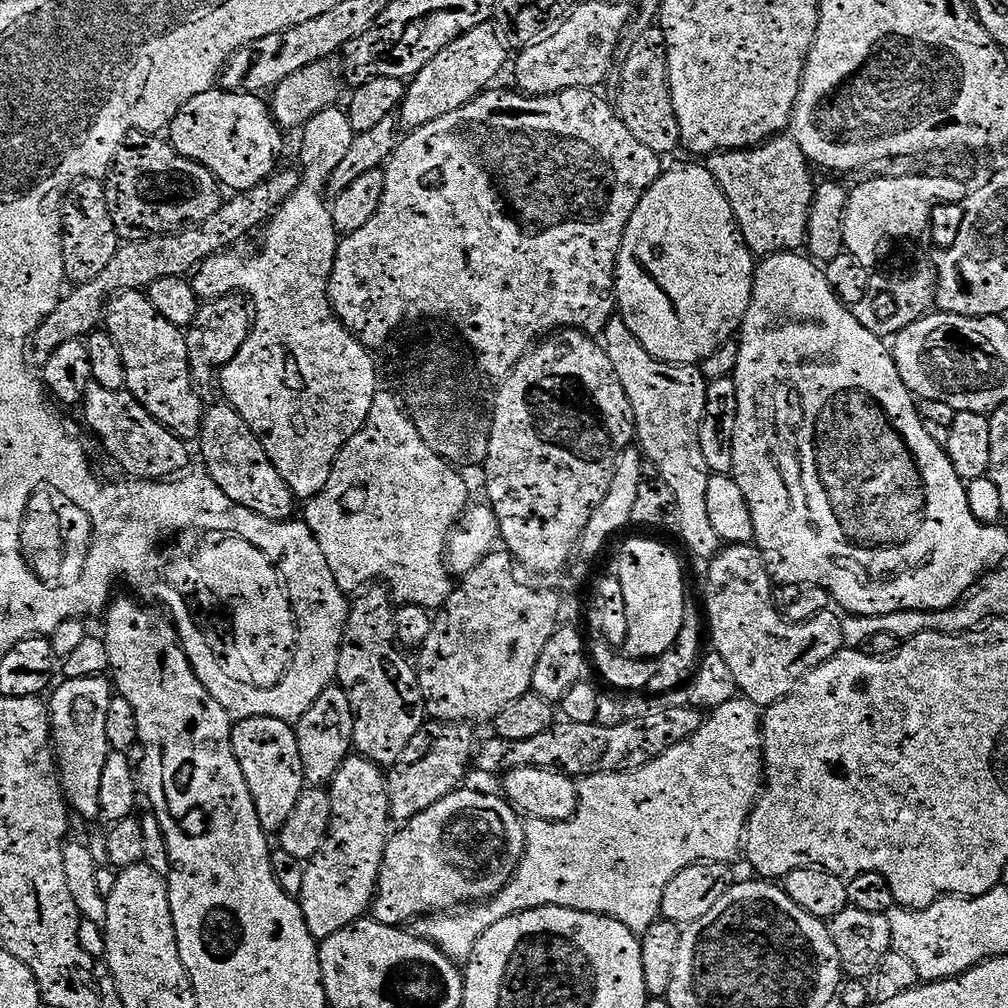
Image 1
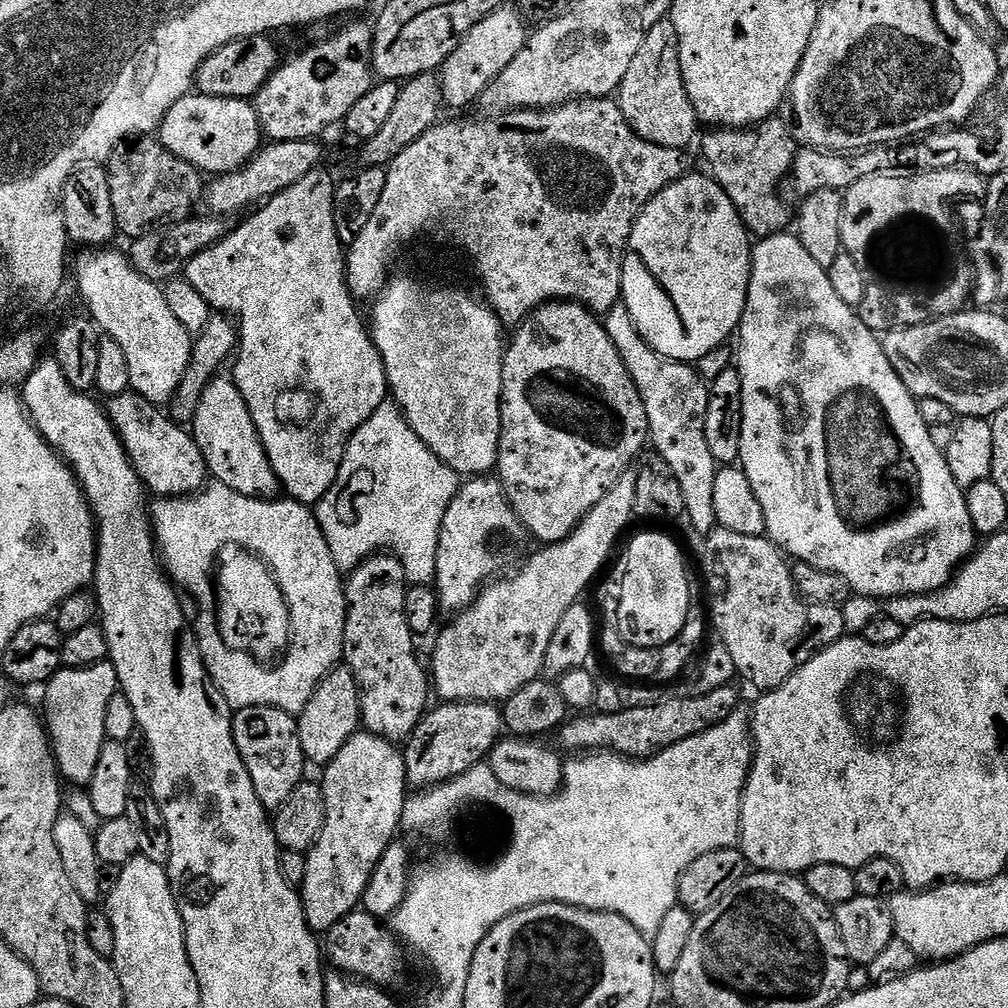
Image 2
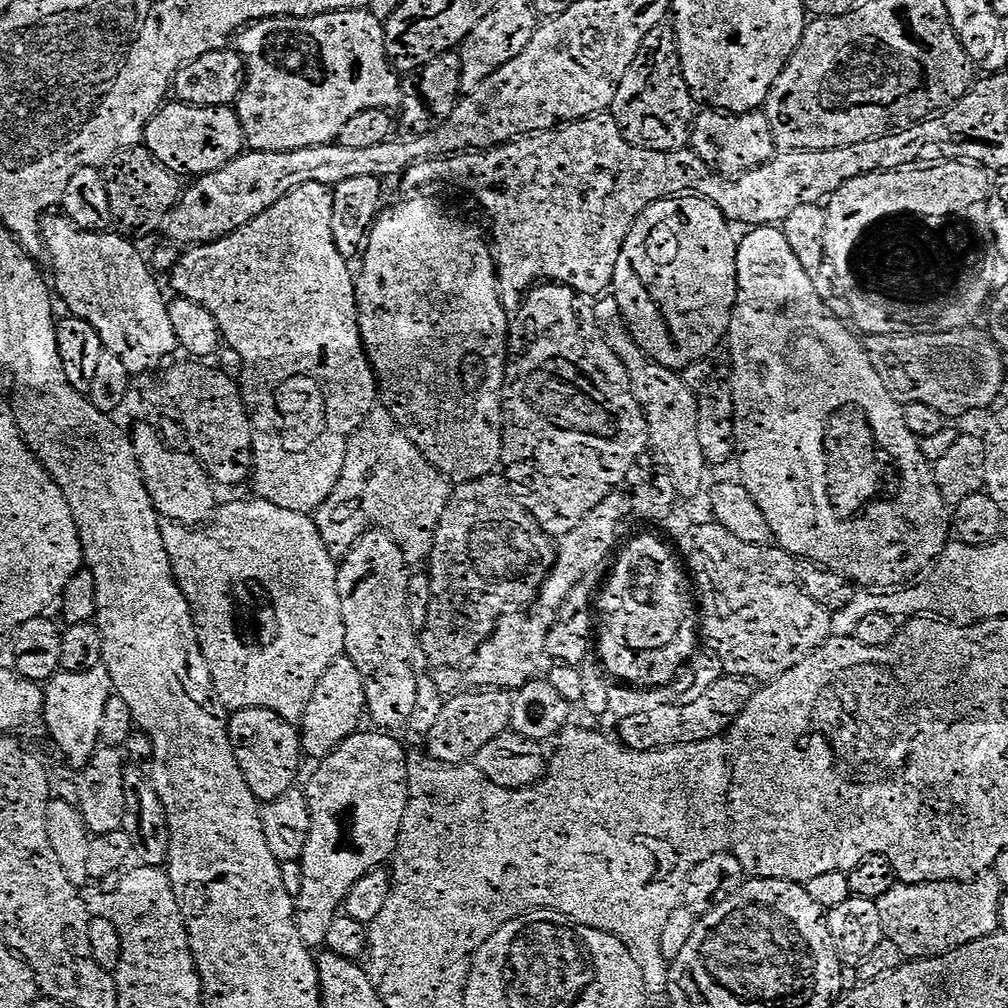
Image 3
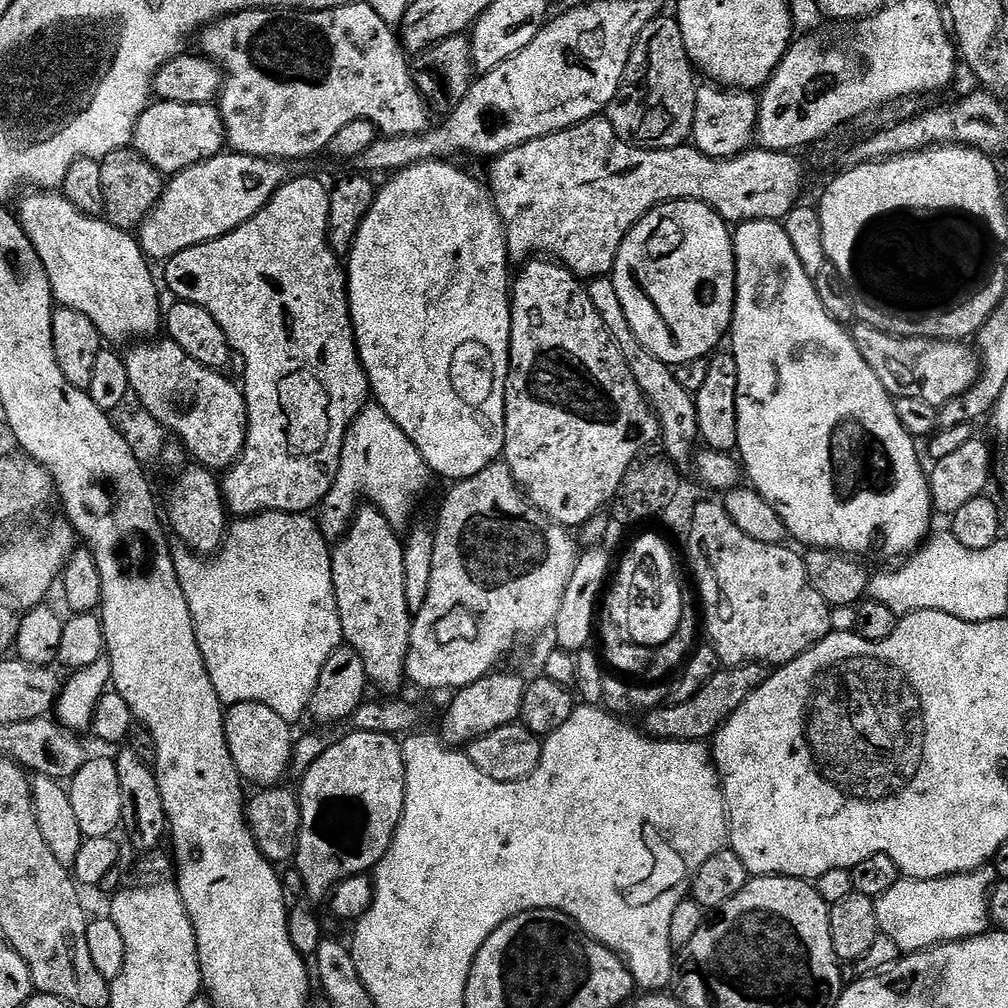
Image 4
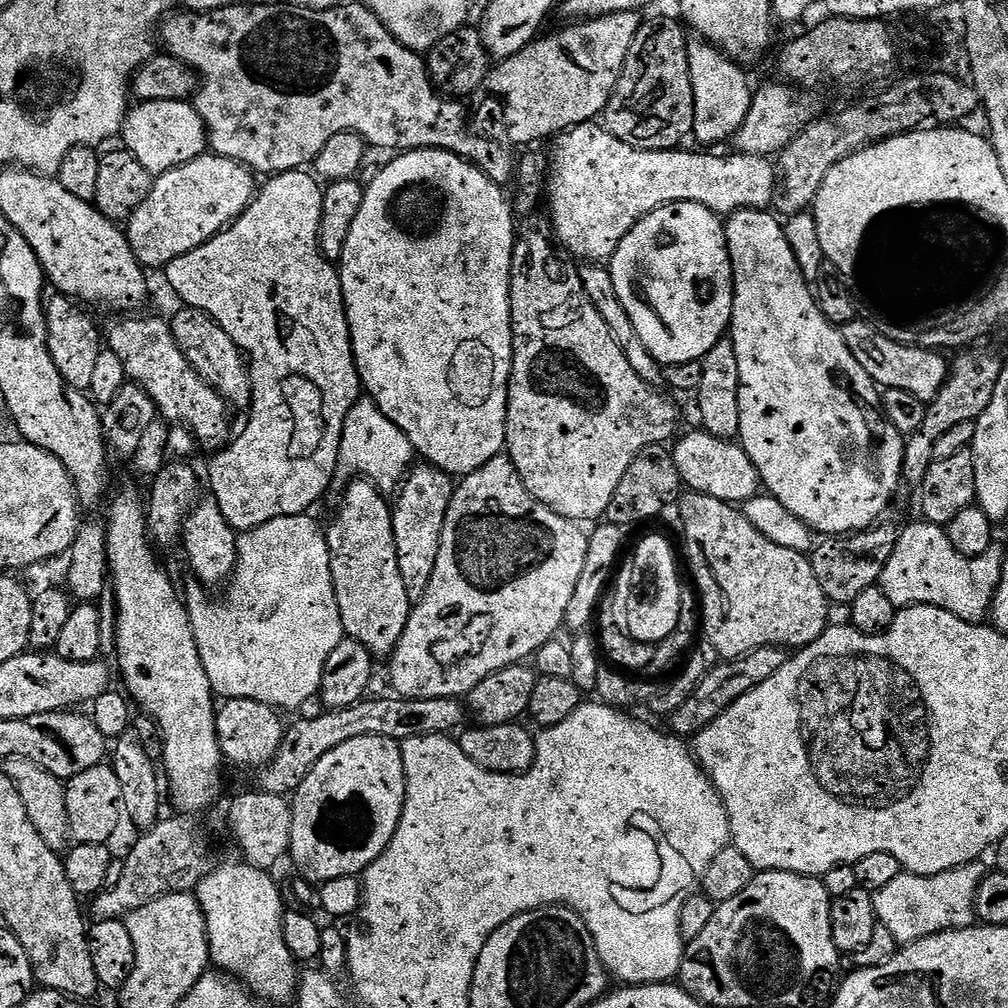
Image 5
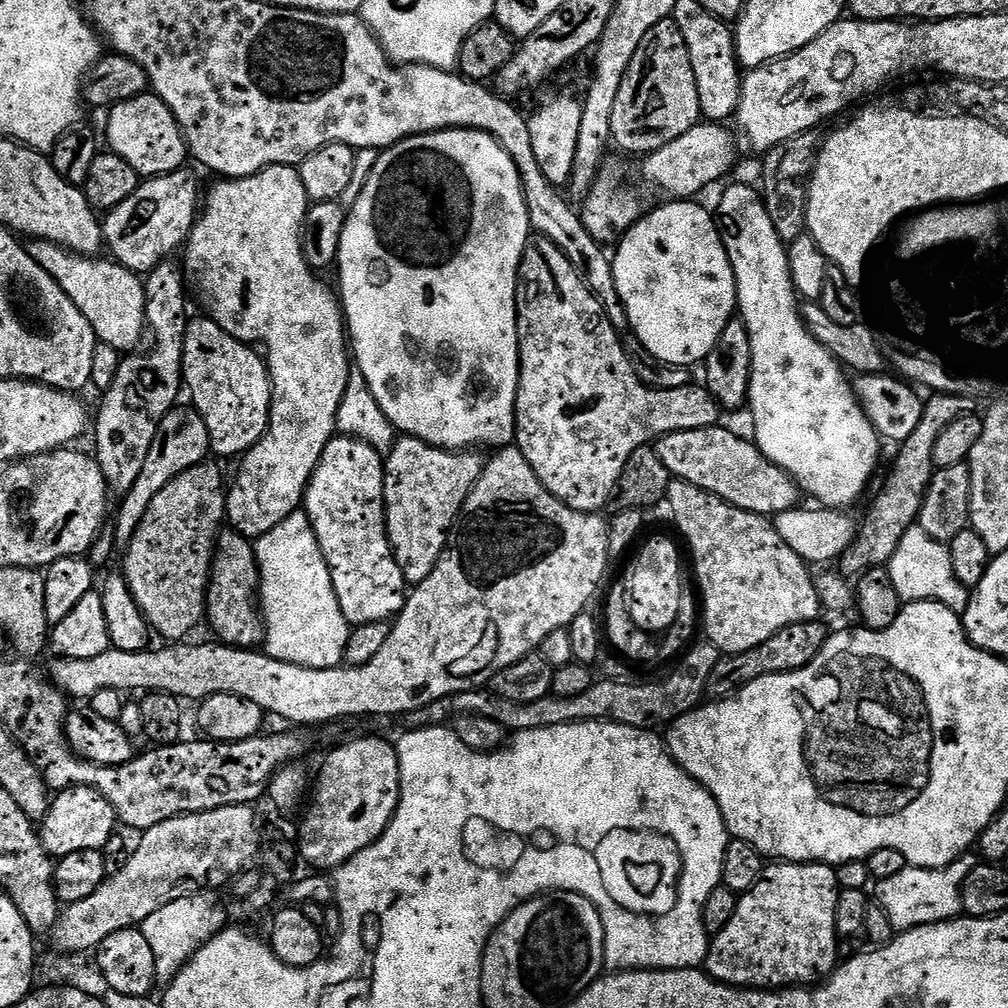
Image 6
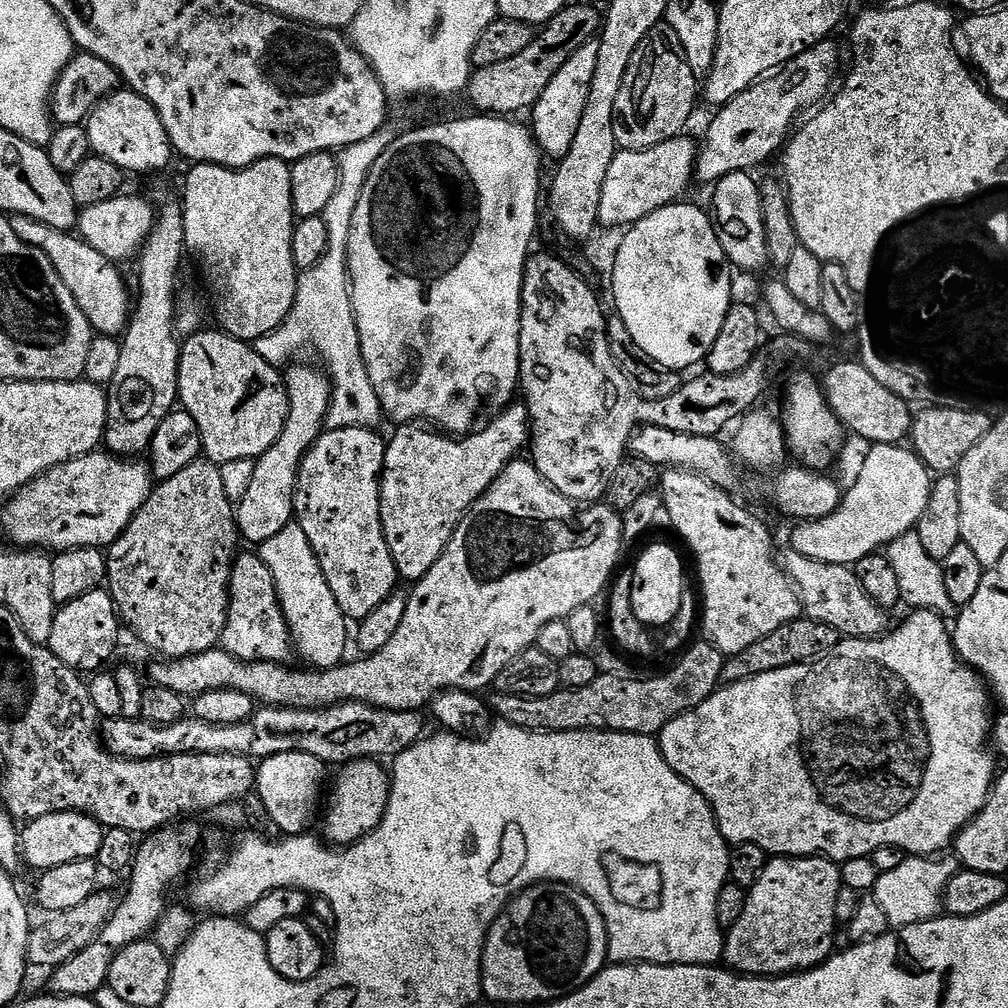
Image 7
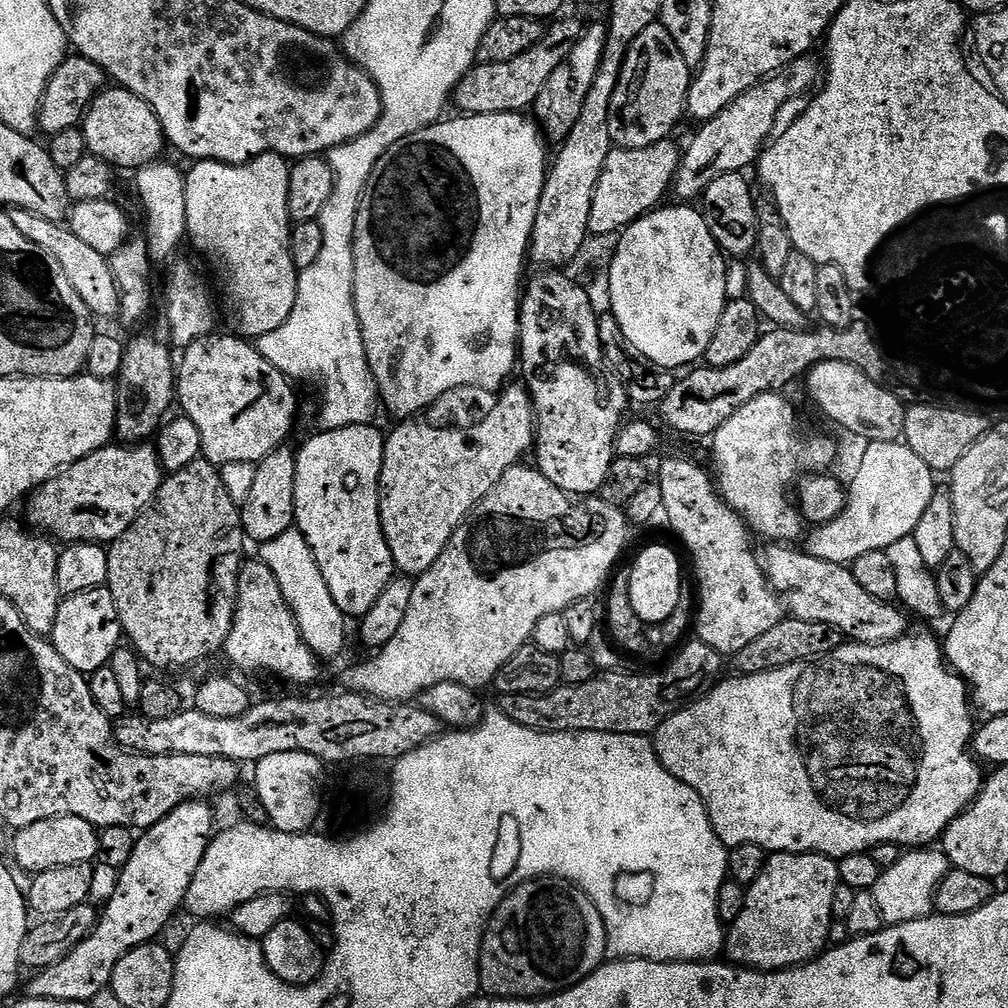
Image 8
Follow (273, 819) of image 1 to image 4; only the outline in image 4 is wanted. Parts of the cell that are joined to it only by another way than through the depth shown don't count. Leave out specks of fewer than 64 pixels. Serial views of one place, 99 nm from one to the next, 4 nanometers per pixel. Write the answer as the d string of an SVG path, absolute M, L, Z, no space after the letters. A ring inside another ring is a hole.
M254 702L233 704L224 714L224 733L228 739L228 749L236 763L236 769L249 785L276 786L289 771L292 762L293 725L284 720L270 706Z

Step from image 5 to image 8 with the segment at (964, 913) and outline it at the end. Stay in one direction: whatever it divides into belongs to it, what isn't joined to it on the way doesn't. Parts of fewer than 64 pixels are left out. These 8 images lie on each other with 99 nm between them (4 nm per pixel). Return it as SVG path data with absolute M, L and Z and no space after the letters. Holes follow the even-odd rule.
M936 846L905 851L897 864L883 869L872 893L878 901L878 910L882 910L885 925L905 924L933 915L936 891L949 870L948 855Z

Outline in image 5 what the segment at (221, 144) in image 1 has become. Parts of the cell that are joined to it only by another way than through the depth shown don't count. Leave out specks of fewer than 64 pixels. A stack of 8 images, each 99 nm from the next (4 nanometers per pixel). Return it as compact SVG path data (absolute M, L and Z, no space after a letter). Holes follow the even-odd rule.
M146 100L129 107L122 129L123 140L127 152L153 174L174 170L205 155L210 148L208 128L195 103L187 100Z

